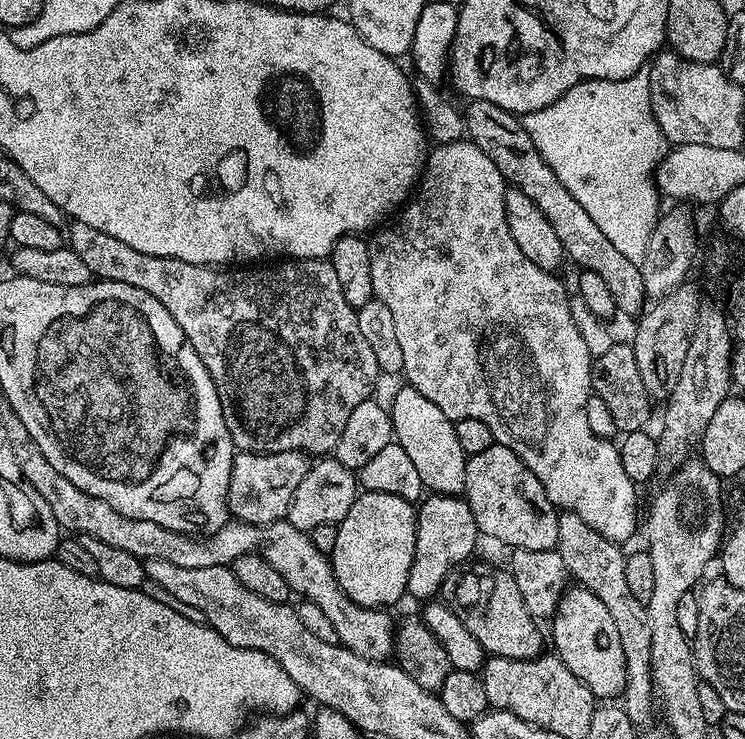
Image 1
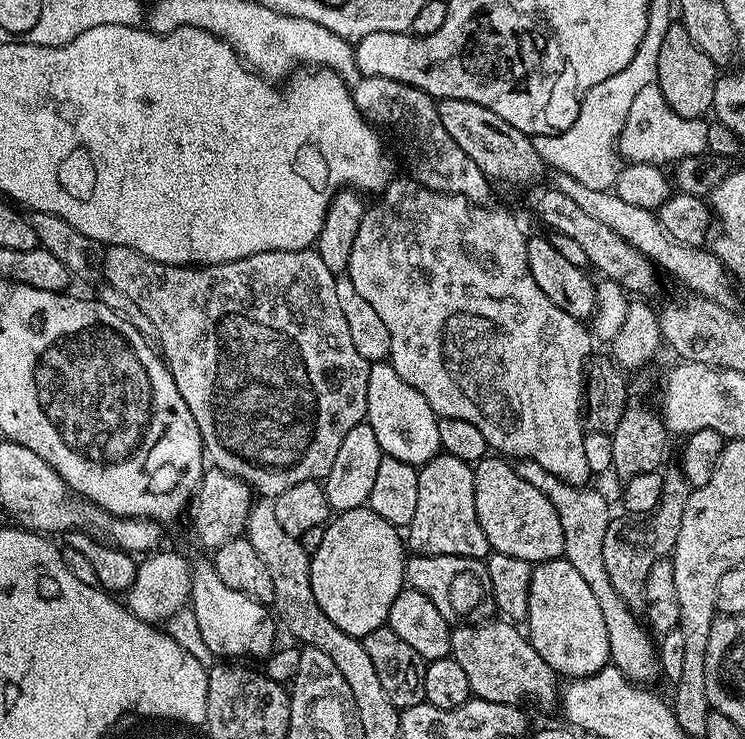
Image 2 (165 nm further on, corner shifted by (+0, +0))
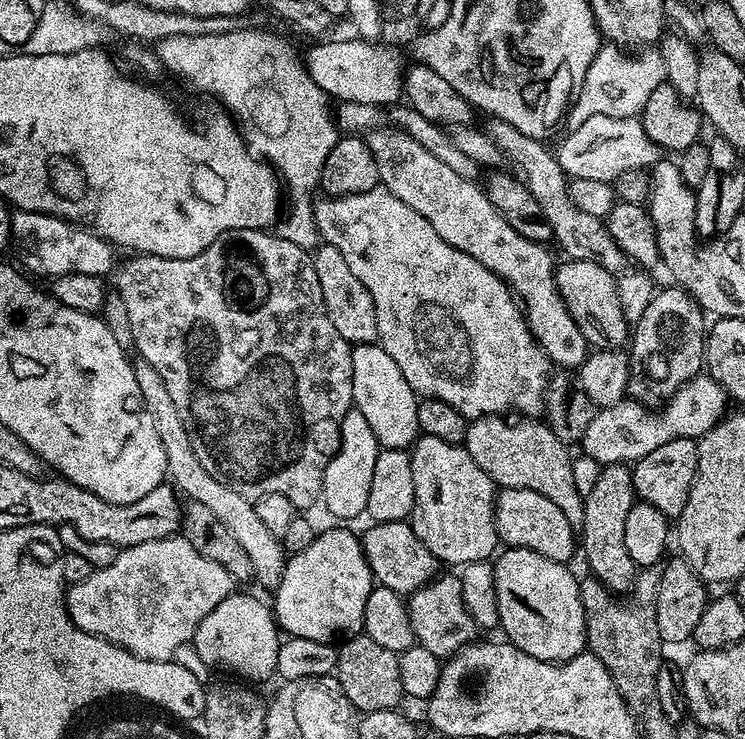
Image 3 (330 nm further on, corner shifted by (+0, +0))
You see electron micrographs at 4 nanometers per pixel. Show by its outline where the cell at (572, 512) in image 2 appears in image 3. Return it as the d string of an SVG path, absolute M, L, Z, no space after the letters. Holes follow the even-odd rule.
M500 414L479 416L469 423L462 447L482 470L486 470L497 489L523 486L526 490L534 490L542 494L542 498L550 498L550 502L566 514L566 522L570 522L574 530L580 529L584 498L574 486L573 453L568 452L569 445L560 440L547 423L536 418L505 418Z

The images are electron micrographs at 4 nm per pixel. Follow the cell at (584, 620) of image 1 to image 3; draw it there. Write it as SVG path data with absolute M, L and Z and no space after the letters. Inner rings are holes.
M505 547L503 551L495 557L492 569L495 572L495 590L498 598L499 631L508 635L505 636L507 643L530 654L530 658L545 660L547 664L562 664L580 655L585 651L588 639L578 576L571 572L568 564L554 562L534 550Z

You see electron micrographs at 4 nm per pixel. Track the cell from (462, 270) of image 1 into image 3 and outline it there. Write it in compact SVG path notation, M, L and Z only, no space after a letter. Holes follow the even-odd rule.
M378 186L374 190L362 194L323 199L317 199L314 204L319 239L323 243L334 246L334 250L339 250L342 258L346 258L346 263L350 266L352 273L358 277L358 282L362 282L362 286L366 286L366 290L370 290L370 298L374 298L374 310L378 318L378 334L380 335L378 343L381 348L386 350L386 354L390 354L390 358L394 358L398 370L402 370L406 382L410 382L417 397L446 402L449 406L454 406L454 410L458 410L469 421L477 420L479 416L497 414L519 414L524 418L536 418L545 411L546 389L550 384L548 375L554 371L554 365L540 348L540 343L532 337L521 301L516 299L512 289L508 287L503 278L495 276L490 269L482 266L482 262L470 258L470 254L462 254L462 250L450 246L450 242L438 238L438 230L434 230L434 226L430 226L430 222L426 218L422 218L422 214L418 214L418 210L414 210L414 206L406 206L406 202L402 202L402 198L398 198L383 186Z

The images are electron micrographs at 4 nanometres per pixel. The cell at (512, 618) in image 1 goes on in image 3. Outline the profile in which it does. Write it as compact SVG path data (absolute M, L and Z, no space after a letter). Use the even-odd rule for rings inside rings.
M399 520L373 523L371 527L362 532L362 543L373 581L379 587L389 588L401 598L407 598L417 592L423 584L430 583L437 575L437 558L434 554L430 554L430 550L426 550L426 546L422 546L422 542L414 534L411 523Z

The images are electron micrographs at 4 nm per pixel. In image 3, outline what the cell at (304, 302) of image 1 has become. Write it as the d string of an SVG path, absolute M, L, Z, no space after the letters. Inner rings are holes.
M239 228L224 232L209 248L202 250L202 254L194 254L194 258L175 260L143 254L132 254L127 258L129 260L124 265L119 265L120 273L119 268L115 273L114 290L122 302L126 302L126 315L130 318L130 330L136 343L135 351L140 352L139 359L152 367L162 382L166 382L166 390L178 409L182 426L186 426L186 434L190 434L190 446L194 446L194 454L198 454L198 462L202 462L203 468L214 474L218 482L238 490L238 494L247 496L253 502L262 494L286 494L298 510L308 510L304 508L321 499L326 466L340 448L340 423L344 415L354 408L353 345L348 344L346 338L334 330L334 322L330 322L326 302L322 302L322 286L318 286L318 270L314 270L312 256L302 246L286 242L286 238L279 234L259 228Z

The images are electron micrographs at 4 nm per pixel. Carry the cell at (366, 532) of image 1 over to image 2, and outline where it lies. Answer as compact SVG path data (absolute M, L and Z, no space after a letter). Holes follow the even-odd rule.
M367 506L346 510L329 519L322 543L310 556L310 586L318 606L346 634L363 637L385 627L394 598L406 587L406 544L399 527Z

